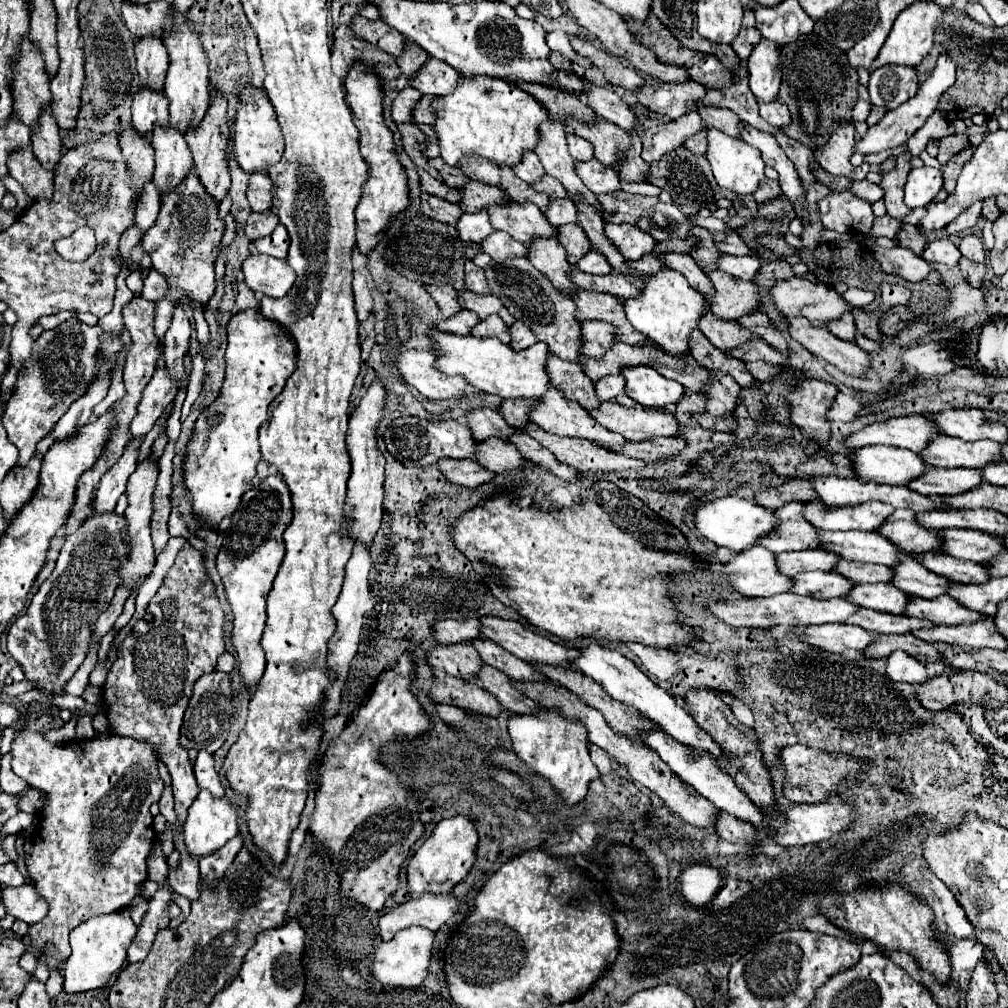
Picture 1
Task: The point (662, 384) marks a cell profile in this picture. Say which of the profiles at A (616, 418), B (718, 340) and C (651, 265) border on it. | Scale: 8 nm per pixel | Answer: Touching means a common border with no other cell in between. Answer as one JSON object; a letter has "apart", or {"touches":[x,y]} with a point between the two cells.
{"A":{"touches":[652,408]},"B":"apart","C":"apart"}

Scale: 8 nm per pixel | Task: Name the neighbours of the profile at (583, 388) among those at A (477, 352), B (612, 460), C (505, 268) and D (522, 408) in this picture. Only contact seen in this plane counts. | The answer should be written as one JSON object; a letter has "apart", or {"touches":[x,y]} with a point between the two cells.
{"A":{"touches":[546,369]},"B":"apart","C":{"touches":[563,359]},"D":"apart"}

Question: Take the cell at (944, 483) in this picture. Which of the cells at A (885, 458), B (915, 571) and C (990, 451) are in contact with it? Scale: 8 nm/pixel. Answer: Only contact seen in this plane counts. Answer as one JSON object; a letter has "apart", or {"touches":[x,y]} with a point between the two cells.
{"A":{"touches":[919,477]},"B":"apart","C":{"touches":[955,467]}}

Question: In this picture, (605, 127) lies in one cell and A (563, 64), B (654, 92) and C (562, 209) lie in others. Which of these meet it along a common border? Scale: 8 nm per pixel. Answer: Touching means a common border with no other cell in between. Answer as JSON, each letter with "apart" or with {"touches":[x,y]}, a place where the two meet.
{"A":"apart","B":"apart","C":"apart"}

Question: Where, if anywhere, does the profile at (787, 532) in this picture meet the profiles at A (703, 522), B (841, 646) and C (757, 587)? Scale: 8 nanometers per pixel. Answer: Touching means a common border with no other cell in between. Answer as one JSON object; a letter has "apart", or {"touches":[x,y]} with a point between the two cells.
{"A":{"touches":[771,529]},"B":"apart","C":{"touches":[768,548]}}

